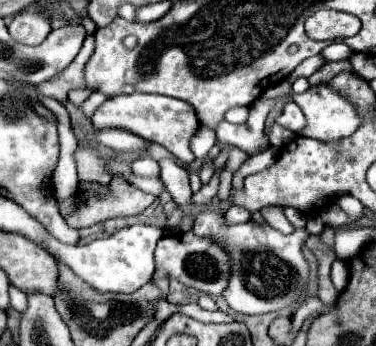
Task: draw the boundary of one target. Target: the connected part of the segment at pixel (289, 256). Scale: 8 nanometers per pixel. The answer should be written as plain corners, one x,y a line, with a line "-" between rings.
201,210
195,218
193,232
197,236
207,236
215,240
227,250
233,270
229,284
221,296
235,312
267,314
297,306
301,298
305,298
309,278
309,266
301,254
301,246
309,236
305,228
285,236
269,224
257,224
255,220
247,220
243,224
227,224
223,214
213,210

